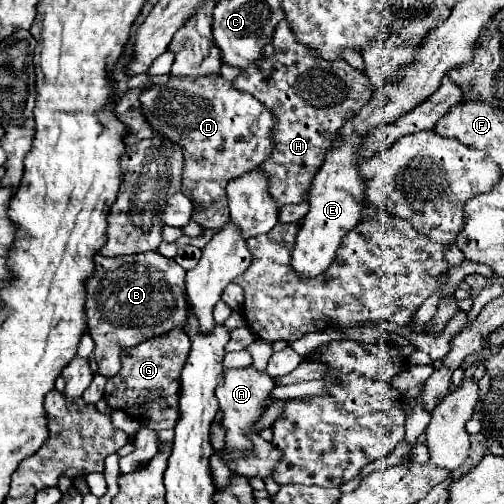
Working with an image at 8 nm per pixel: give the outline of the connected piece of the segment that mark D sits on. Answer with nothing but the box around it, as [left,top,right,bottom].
[140,75,276,229]

